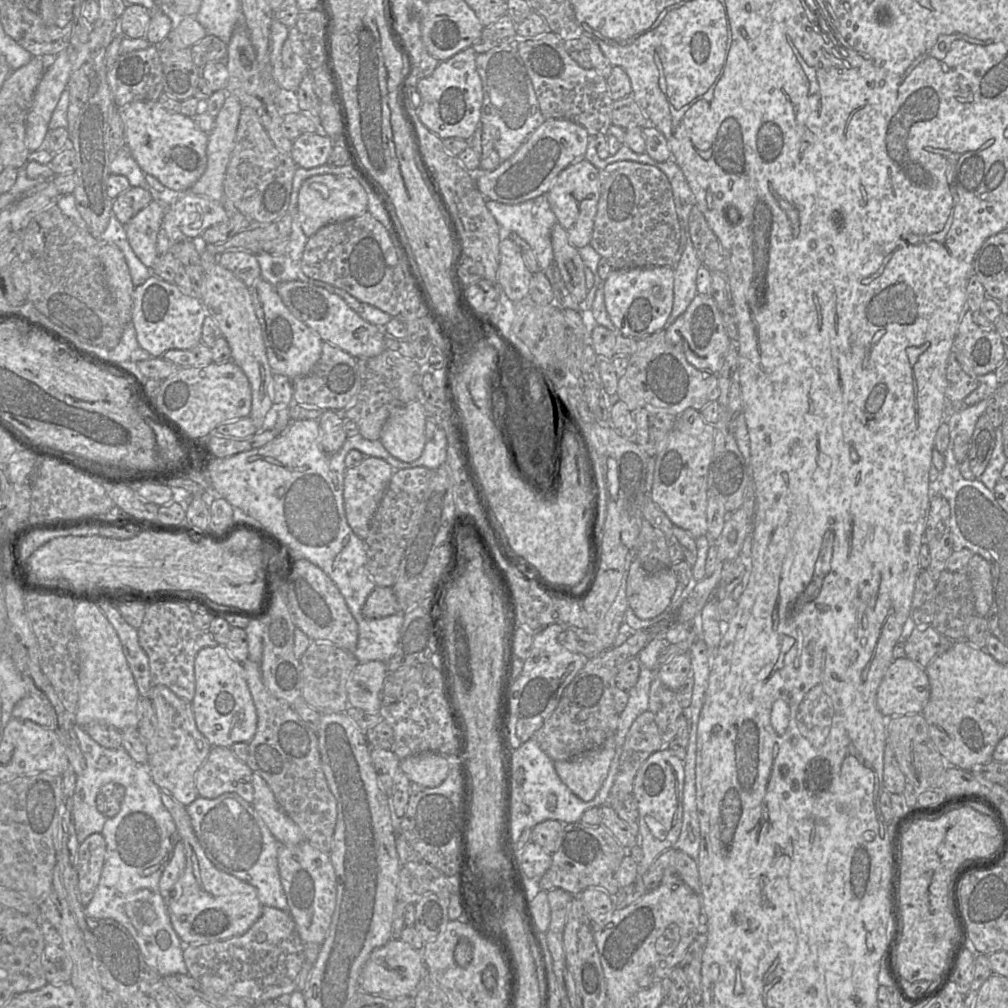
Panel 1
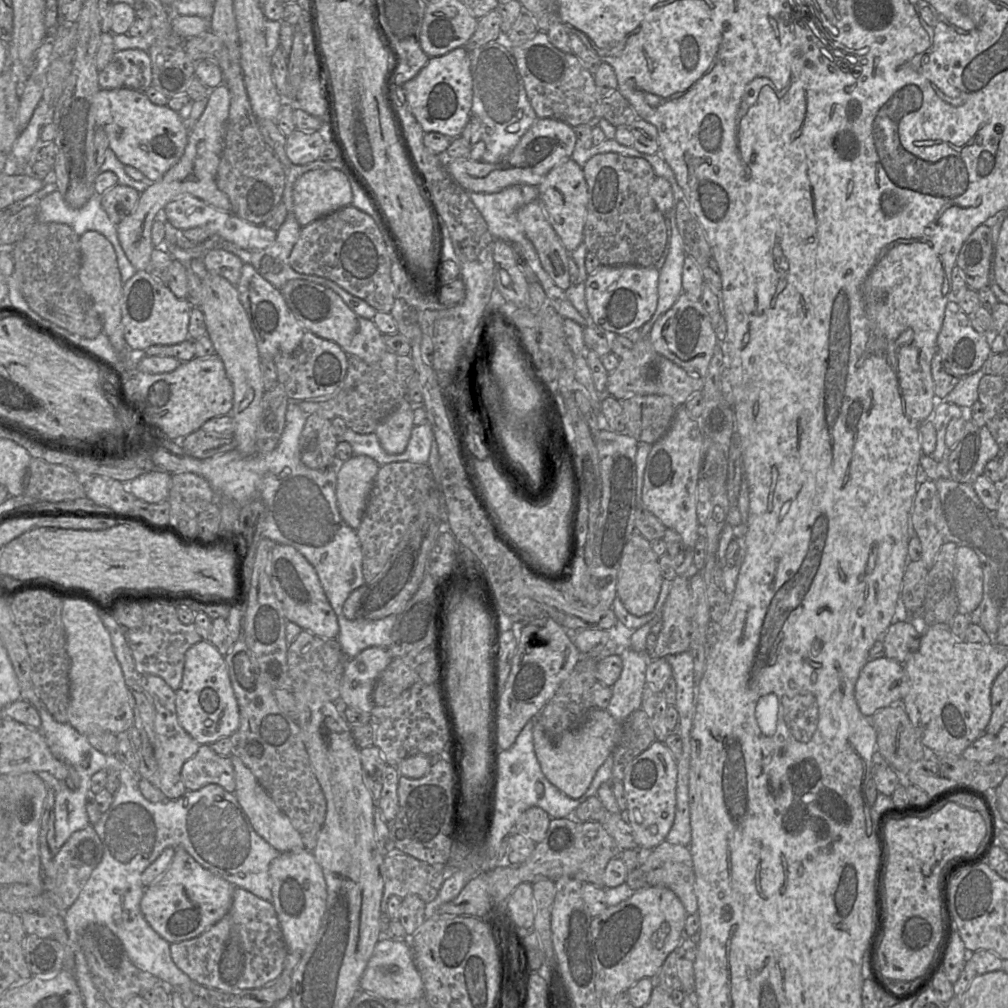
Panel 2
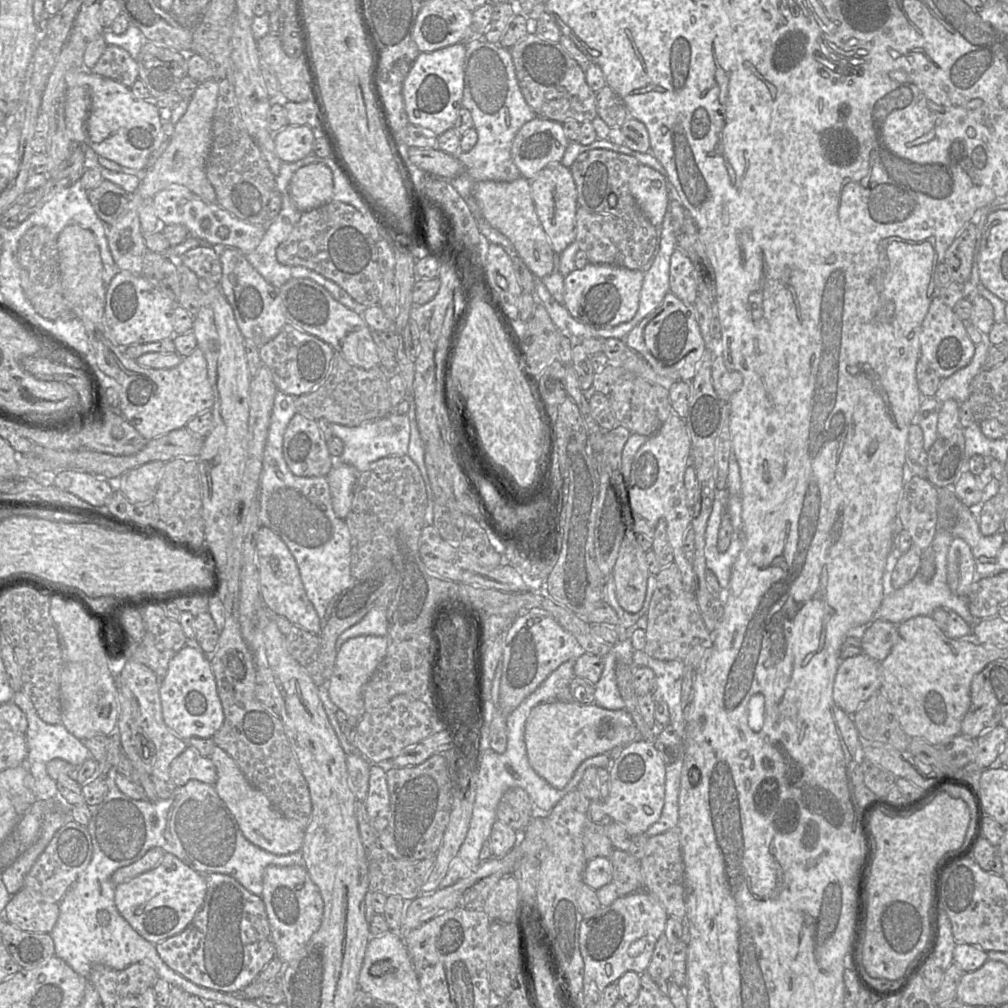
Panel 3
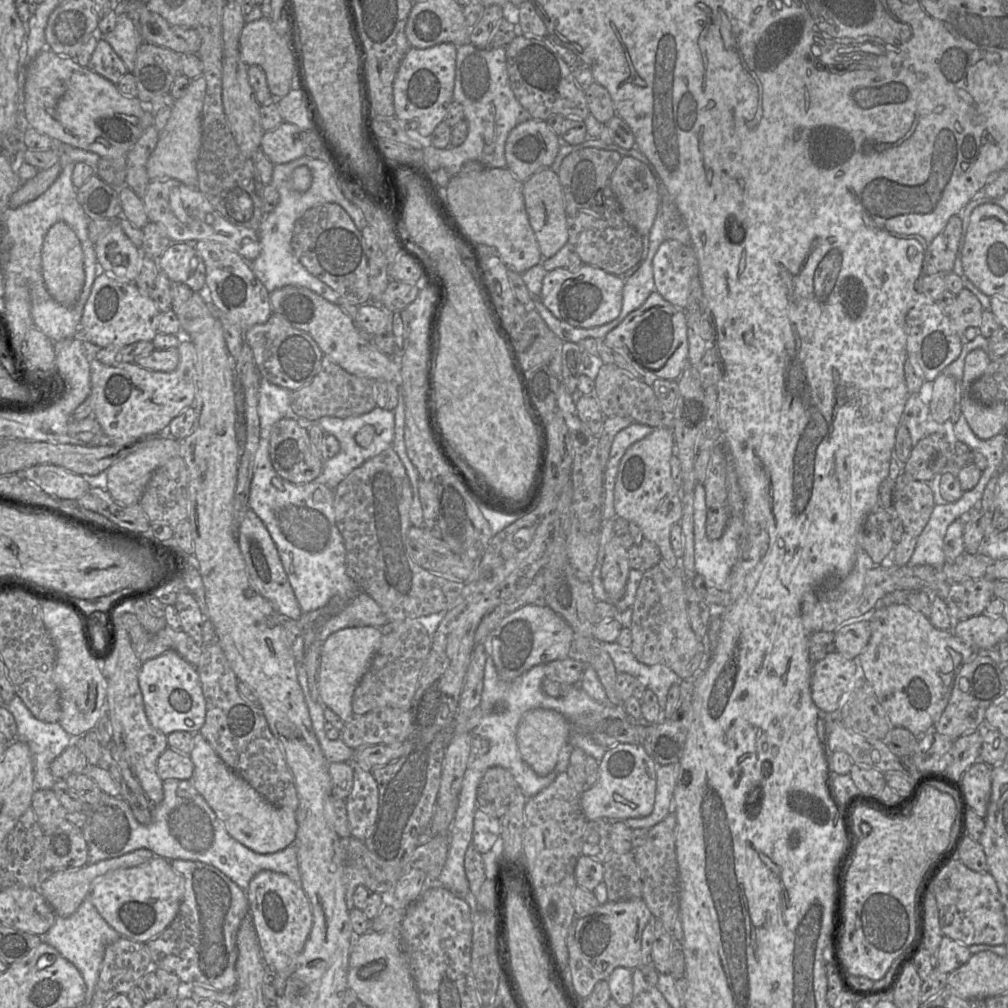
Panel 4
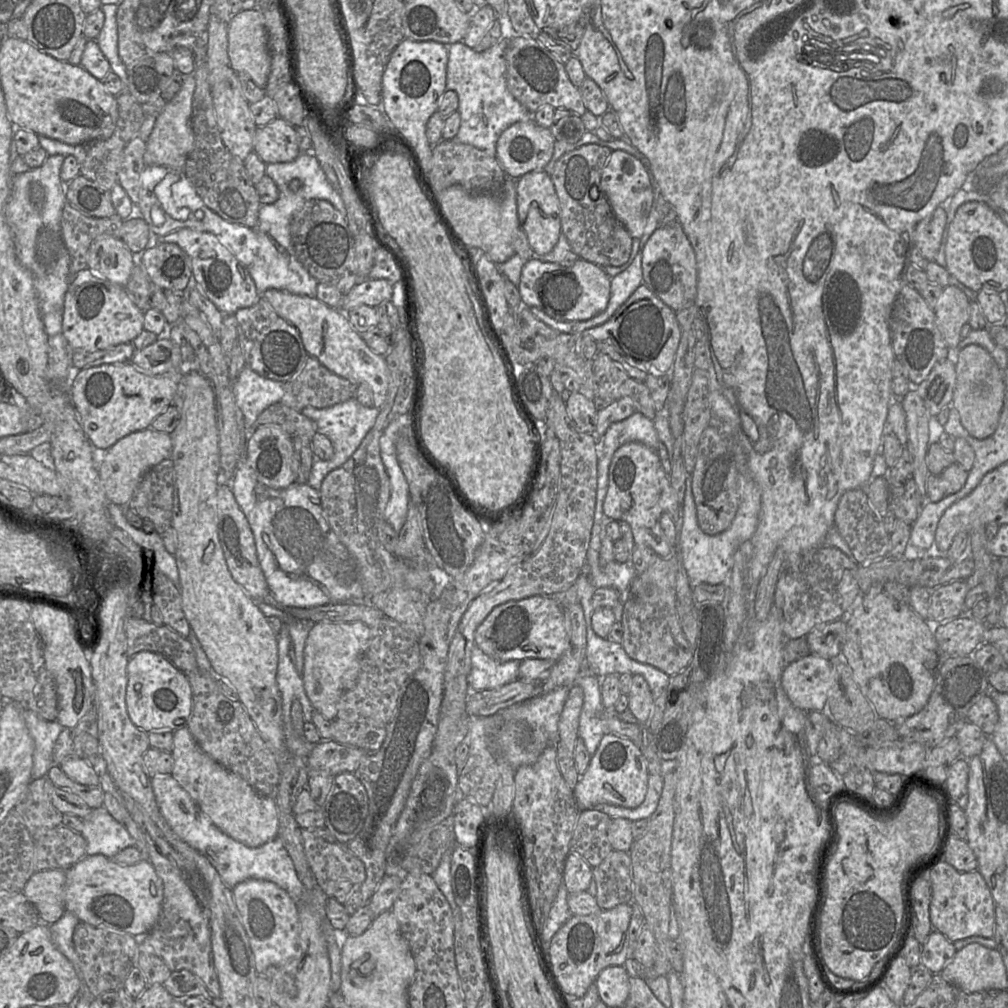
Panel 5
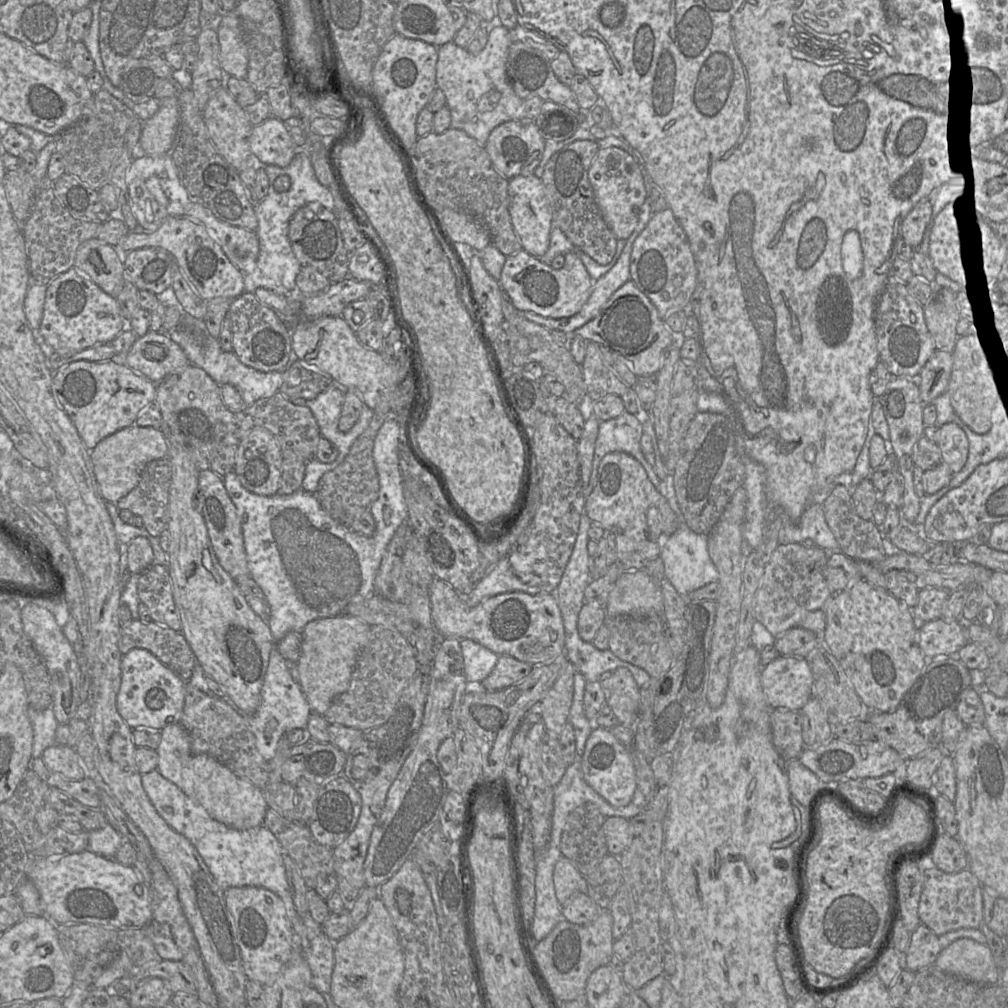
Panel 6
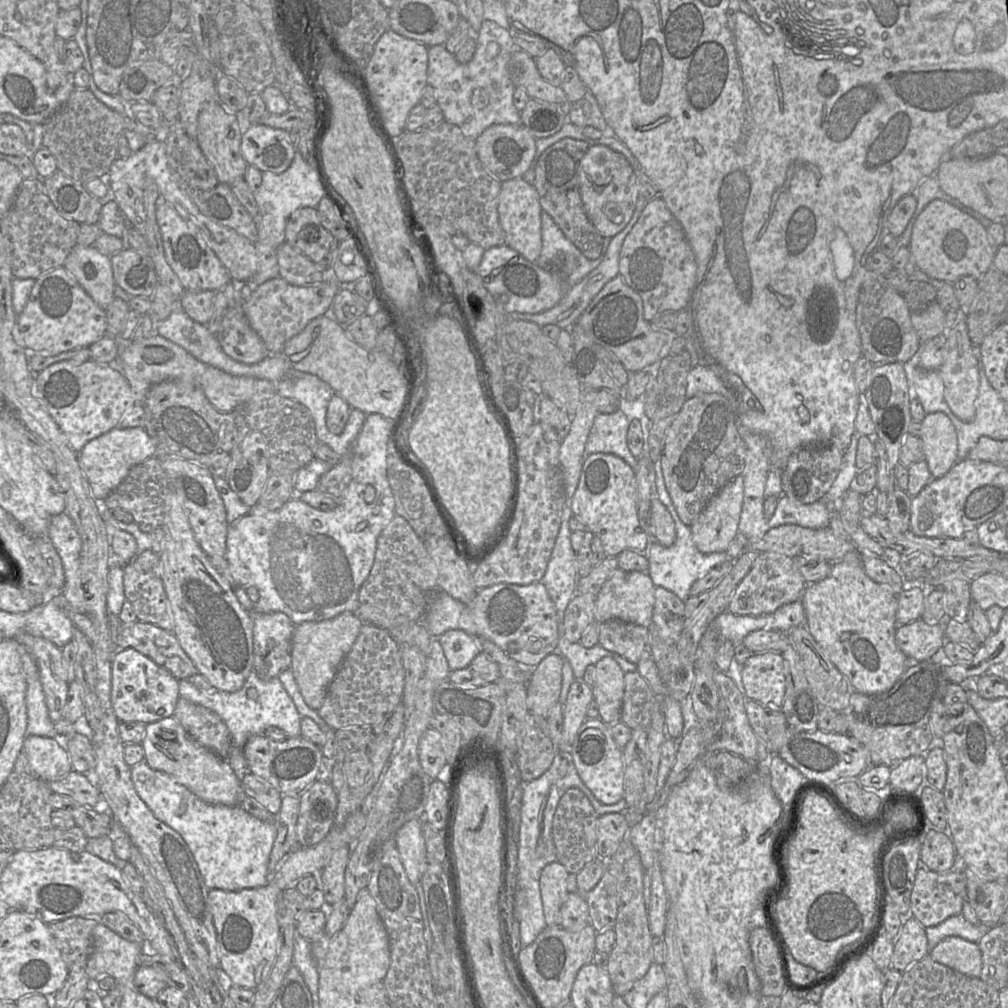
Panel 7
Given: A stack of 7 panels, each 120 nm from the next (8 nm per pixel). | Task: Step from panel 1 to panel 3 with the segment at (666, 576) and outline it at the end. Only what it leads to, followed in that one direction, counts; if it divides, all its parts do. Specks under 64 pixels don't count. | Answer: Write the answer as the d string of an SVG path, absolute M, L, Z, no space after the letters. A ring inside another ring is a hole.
M627 528L617 561L612 571L617 600L630 613L648 607L656 588L655 575L649 573L645 551L636 541L636 534Z

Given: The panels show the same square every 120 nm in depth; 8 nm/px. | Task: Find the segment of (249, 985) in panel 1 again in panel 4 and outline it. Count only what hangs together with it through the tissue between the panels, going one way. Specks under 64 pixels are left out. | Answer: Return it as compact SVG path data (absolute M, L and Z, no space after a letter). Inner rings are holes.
M182 859L170 862L174 870L184 878L185 889L174 920L163 932L146 942L153 963L175 973L182 982L198 982L219 991L231 991L237 983L237 933L243 919L249 915L246 890L212 865Z

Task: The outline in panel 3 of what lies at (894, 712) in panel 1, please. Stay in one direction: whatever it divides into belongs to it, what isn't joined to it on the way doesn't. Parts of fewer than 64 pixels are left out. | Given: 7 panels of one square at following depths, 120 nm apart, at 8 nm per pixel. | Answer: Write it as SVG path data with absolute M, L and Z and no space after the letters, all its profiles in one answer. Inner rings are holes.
M864 653L840 660L833 684L835 704L852 715L881 687L878 661Z

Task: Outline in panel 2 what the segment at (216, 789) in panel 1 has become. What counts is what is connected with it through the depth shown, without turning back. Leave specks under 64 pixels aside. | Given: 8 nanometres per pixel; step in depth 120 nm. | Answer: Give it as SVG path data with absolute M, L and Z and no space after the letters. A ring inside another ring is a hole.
M201 745L197 753L183 764L181 779L189 791L216 784L233 793L236 787L232 759L218 755L209 745Z

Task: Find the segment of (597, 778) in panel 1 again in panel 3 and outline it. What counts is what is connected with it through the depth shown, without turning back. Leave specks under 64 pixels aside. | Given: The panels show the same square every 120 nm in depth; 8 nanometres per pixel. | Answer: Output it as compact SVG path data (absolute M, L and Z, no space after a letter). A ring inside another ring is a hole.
M549 701L534 707L526 721L525 743L529 763L535 772L556 789L563 790L578 767L588 758L609 753L639 738L625 709L608 710L595 703Z

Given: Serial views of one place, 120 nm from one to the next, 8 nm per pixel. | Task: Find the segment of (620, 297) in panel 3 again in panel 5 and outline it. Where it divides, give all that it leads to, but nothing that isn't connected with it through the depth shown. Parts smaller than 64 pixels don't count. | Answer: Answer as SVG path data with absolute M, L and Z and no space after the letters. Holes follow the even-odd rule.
M533 257L523 265L517 287L526 306L536 307L555 320L585 321L605 311L610 298L610 284L611 277L602 267L581 258L573 265L563 267Z

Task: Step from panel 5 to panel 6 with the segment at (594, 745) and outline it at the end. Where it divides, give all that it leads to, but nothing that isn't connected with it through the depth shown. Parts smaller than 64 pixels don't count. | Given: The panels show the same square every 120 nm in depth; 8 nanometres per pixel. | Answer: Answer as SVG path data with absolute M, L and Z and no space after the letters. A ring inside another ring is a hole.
M580 672L574 674L574 695L569 713L569 723L571 723L576 738L576 754L581 757L587 739L592 732L590 720L585 716L583 707L583 697L587 680Z

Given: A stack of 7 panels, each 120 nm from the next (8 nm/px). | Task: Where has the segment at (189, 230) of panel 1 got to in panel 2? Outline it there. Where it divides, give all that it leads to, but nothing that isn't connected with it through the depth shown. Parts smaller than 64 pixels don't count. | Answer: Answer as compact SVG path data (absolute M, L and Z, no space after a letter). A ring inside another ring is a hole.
M191 194L181 195L170 201L165 206L164 213L169 223L176 229L183 231L195 227L208 227L211 234L245 249L264 249L271 246L276 239L276 231L264 224L250 223L232 212L219 210Z

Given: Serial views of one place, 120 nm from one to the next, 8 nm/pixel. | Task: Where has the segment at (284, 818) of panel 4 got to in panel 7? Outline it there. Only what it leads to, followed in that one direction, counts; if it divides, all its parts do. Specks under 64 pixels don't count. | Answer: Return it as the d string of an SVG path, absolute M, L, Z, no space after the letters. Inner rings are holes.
M173 716L147 724L141 745L144 760L151 768L170 775L206 803L239 806L246 795L240 778L228 762L192 739Z

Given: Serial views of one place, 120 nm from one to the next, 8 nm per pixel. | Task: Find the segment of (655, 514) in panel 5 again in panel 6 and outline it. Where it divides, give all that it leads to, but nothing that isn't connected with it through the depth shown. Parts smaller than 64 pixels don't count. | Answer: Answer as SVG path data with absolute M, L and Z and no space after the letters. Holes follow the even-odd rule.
M612 452L606 454L597 469L597 479L592 491L585 499L585 513L592 522L600 523L607 534L615 536L618 561L623 564L634 552L639 552L647 559L658 558L661 545L657 538L653 538L647 524L646 513L649 507L656 506L660 511L660 528L666 536L671 536L678 528L678 517L669 502L649 480L648 475L641 463L626 452Z

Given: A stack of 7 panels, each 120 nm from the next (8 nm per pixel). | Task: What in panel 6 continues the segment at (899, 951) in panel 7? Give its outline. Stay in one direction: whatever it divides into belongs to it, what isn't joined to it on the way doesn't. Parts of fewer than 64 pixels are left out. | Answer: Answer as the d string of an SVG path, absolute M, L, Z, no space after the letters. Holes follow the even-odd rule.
M920 924L911 933L910 946L903 955L905 968L918 972L928 966L934 965L941 952L938 936L923 924Z

